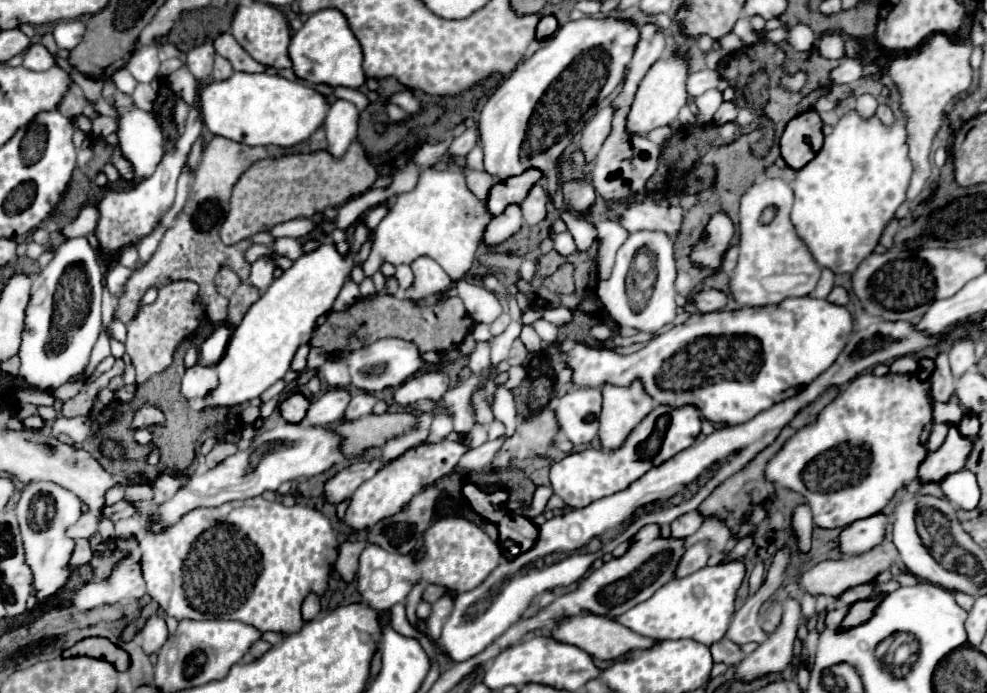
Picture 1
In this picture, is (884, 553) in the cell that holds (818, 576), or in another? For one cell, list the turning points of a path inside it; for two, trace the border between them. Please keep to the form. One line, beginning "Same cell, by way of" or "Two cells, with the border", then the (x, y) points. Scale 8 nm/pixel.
Same cell, by way of (851, 574)

